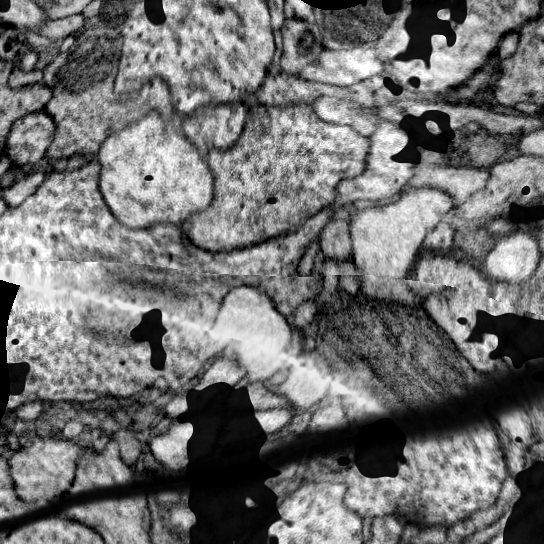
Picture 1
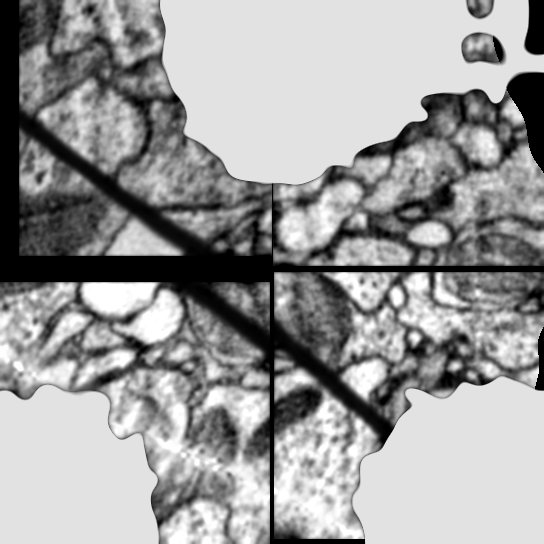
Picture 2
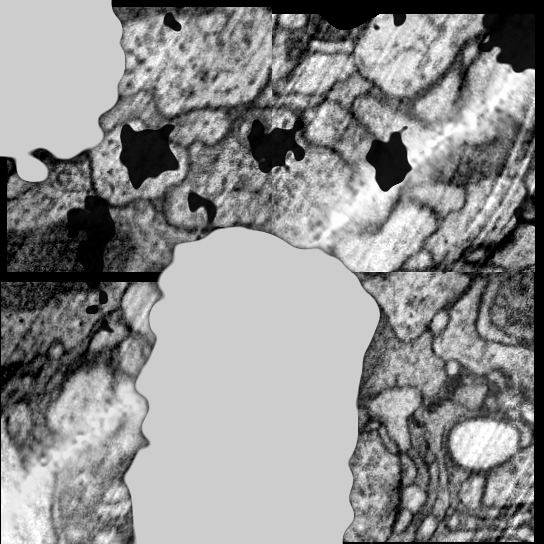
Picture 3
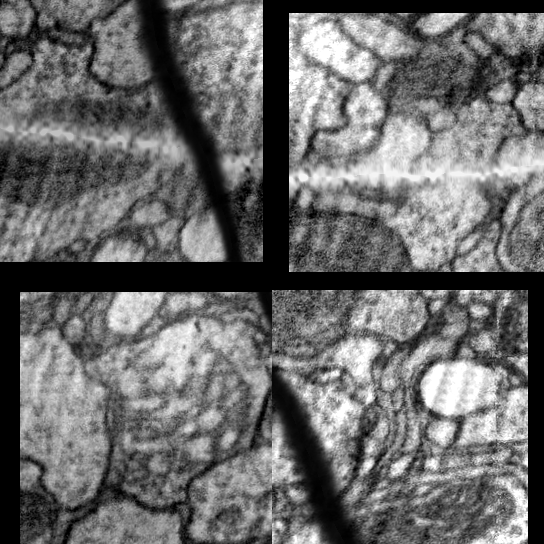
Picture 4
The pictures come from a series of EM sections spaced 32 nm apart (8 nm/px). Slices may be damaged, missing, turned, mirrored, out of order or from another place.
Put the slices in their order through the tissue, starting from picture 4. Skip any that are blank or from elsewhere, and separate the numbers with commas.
4, 3, 2, 1

